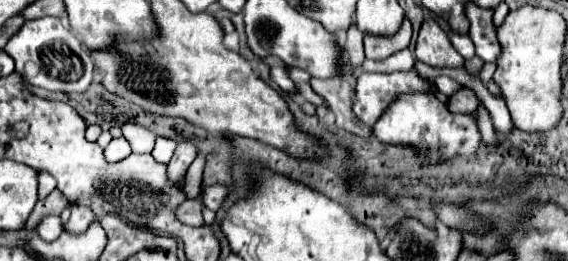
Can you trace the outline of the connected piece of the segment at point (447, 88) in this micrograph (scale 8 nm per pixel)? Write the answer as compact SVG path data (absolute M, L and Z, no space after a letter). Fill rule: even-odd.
M438 77L436 79L436 87L438 87L438 91L442 91L444 95L452 95L456 89L460 89L460 85L456 83L456 81L452 81L450 77Z

